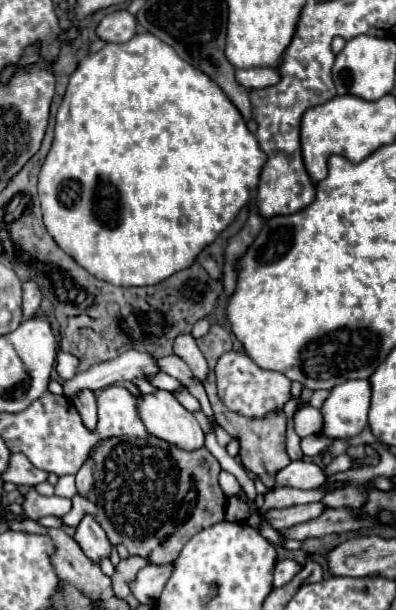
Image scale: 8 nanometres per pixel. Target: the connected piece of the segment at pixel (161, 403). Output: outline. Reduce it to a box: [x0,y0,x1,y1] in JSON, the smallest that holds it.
[137,391,203,451]

